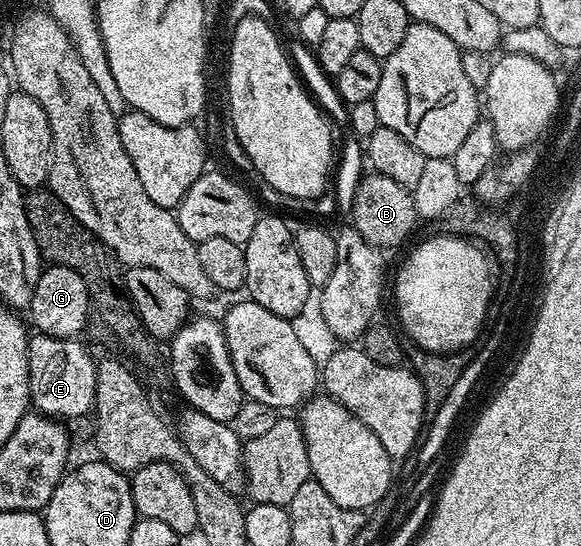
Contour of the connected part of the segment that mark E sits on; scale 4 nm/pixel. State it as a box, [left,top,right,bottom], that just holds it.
[28,335,98,419]

